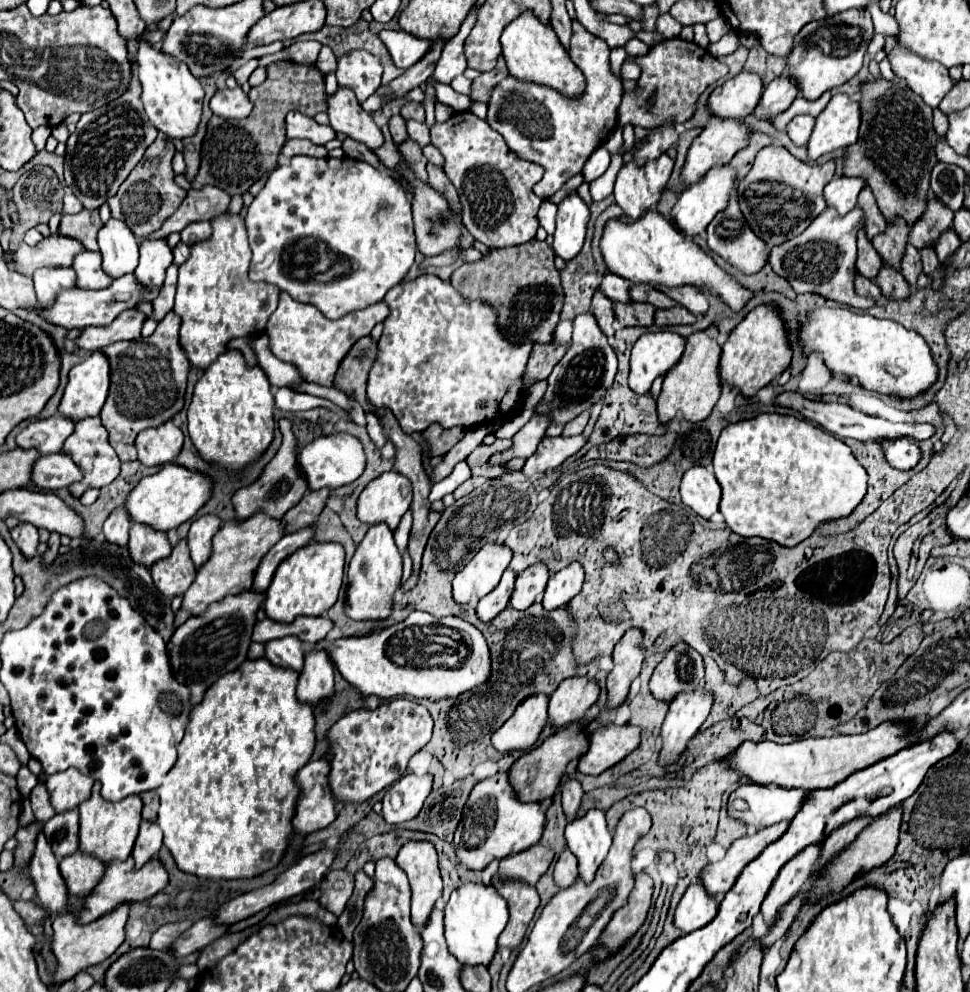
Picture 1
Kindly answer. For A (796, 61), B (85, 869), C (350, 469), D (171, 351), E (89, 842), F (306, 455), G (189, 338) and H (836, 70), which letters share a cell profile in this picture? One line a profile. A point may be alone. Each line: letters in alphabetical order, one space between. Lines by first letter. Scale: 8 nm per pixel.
A H
B
C F
D
E
G

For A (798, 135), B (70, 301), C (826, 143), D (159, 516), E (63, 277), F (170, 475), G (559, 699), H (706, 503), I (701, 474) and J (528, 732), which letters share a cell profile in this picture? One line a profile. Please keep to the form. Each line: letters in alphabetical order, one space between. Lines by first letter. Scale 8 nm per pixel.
A
B
C
D F
E
G
H I
J

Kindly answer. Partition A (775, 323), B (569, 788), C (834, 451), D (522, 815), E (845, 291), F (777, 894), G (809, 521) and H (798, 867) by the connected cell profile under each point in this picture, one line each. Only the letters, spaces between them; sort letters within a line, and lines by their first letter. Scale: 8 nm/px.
A
B
C G
D
E
F H

